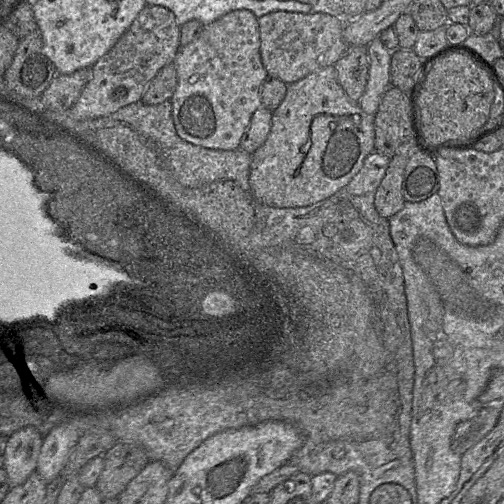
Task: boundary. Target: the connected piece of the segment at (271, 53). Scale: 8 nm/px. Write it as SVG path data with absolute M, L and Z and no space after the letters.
M277 11L258 19L260 56L268 76L289 85L320 69L333 66L348 45L343 38L344 20L325 13Z

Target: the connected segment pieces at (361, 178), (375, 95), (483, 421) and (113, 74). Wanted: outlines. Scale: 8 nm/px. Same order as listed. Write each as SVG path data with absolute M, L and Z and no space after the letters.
M373 151L367 156L362 168L348 182L345 189L351 195L364 195L375 192L385 175L389 163L389 157Z
M379 37L367 46L369 56L368 81L358 104L367 114L374 116L385 91L390 85L391 51L387 50Z
M482 407L475 416L460 422L452 436L452 450L462 456L495 427L499 414L499 408Z
M146 5L128 30L91 68L92 77L74 105L66 110L73 120L104 117L141 101L156 74L174 62L180 48L180 27L174 14L162 6Z

